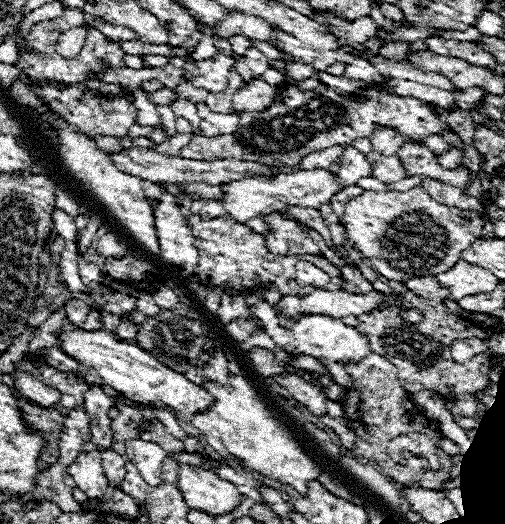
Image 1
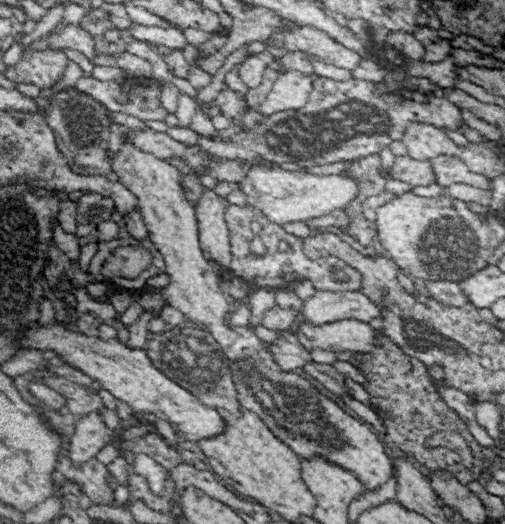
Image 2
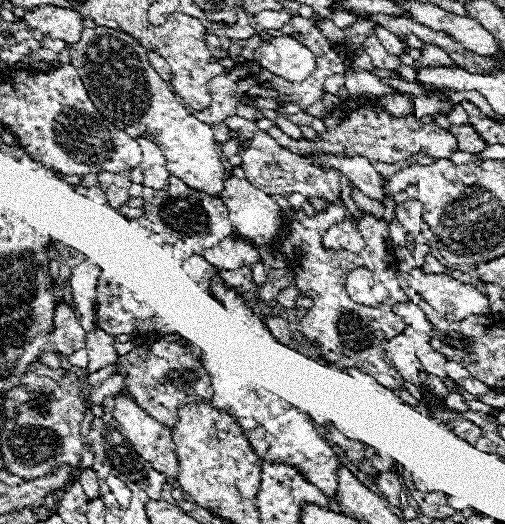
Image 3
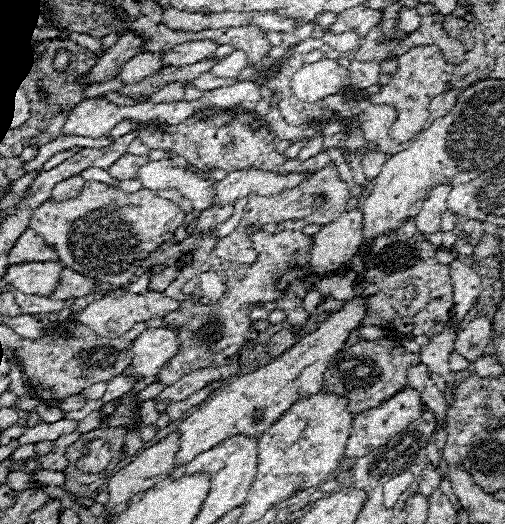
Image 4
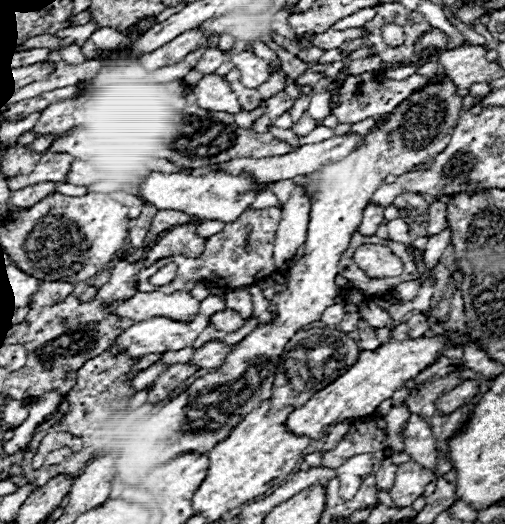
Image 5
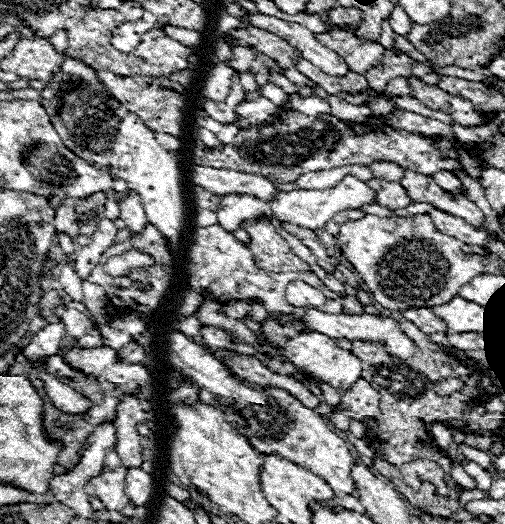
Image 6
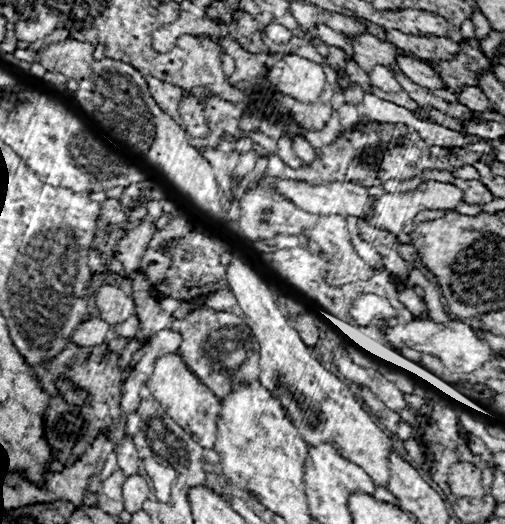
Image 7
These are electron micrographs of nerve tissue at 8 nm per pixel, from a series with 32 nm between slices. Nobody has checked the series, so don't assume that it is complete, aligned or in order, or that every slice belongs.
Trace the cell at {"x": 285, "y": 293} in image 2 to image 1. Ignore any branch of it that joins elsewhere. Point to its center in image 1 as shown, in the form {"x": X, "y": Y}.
{"x": 322, "y": 337}

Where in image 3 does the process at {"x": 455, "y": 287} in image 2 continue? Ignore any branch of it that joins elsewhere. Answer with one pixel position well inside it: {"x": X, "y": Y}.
{"x": 498, "y": 271}

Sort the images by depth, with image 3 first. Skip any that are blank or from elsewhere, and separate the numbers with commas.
3, 4, 7, 6, 1, 5, 2

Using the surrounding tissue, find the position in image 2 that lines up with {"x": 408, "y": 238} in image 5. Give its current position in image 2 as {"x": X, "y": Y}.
{"x": 96, "y": 238}

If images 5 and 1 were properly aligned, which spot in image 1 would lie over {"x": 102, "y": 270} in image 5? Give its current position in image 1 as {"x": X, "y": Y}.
{"x": 371, "y": 267}

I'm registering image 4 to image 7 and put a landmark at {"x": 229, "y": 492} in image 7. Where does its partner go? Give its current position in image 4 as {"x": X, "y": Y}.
{"x": 323, "y": 492}

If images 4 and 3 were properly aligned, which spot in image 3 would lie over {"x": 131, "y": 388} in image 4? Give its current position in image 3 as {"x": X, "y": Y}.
{"x": 421, "y": 364}

